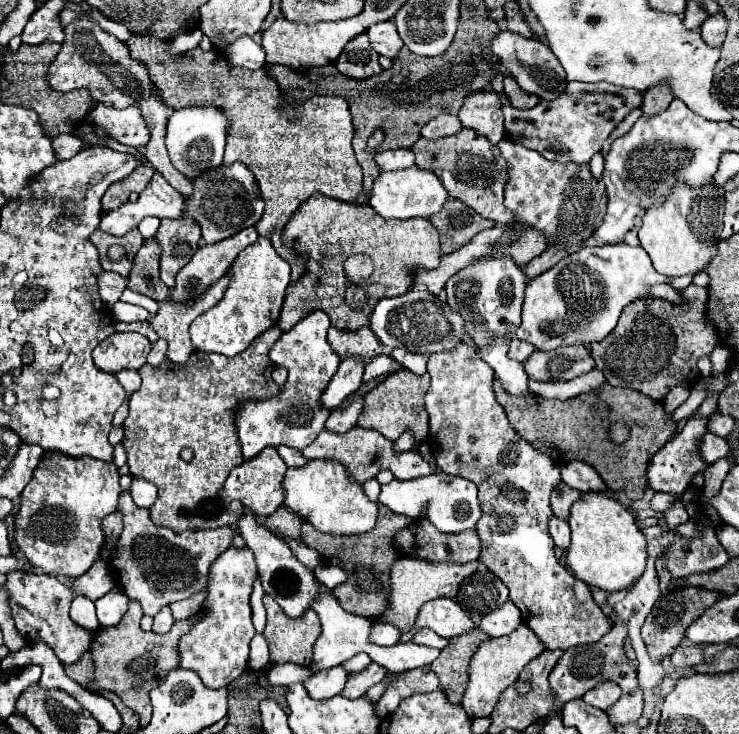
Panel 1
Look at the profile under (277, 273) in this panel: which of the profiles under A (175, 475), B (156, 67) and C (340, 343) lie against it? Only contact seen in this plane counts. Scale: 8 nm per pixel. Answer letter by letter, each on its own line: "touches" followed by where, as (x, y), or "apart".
A: touches (239, 352)
B: touches (279, 254)
C: apart

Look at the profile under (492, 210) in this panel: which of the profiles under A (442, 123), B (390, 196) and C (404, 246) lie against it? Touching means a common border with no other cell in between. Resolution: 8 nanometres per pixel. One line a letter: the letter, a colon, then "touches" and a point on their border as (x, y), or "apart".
A: touches (441, 136)
B: touches (436, 176)
C: apart

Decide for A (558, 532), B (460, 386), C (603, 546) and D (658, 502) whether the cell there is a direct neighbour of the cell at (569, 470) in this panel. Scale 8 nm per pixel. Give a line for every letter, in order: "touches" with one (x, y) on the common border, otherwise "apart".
A: apart
B: touches (560, 474)
C: touches (594, 491)
D: apart

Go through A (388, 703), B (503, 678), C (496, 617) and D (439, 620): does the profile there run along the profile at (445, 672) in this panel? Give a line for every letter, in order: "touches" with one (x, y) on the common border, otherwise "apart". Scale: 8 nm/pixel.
A: touches (436, 676)
B: touches (467, 670)
C: touches (481, 631)
D: touches (460, 634)

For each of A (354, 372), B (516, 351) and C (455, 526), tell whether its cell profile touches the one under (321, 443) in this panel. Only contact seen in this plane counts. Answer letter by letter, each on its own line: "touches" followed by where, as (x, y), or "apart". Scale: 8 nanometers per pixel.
A: apart
B: apart
C: touches (414, 478)

